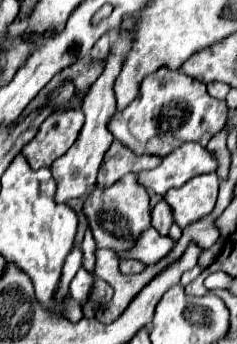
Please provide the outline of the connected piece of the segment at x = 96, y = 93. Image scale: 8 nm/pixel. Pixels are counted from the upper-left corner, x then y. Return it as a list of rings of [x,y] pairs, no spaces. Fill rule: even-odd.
[[[121,30],[117,40],[111,44],[111,54],[107,56],[105,68],[101,72],[101,76],[89,86],[87,94],[83,96],[81,102],[81,110],[85,114],[85,124],[81,128],[81,134],[77,138],[77,142],[71,146],[69,152],[65,152],[61,158],[57,158],[51,164],[51,174],[57,180],[57,202],[69,202],[71,198],[79,198],[85,194],[89,184],[95,184],[97,178],[97,170],[101,166],[103,154],[107,152],[107,148],[113,142],[113,136],[109,134],[109,118],[115,114],[115,92],[113,92],[113,82],[119,76],[125,56],[129,54],[129,50],[133,48],[133,30]]]

